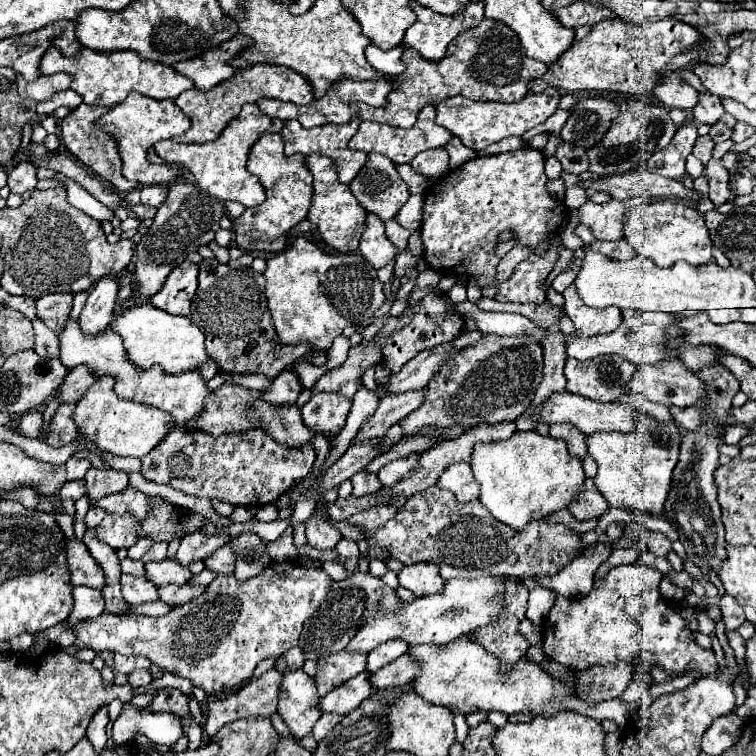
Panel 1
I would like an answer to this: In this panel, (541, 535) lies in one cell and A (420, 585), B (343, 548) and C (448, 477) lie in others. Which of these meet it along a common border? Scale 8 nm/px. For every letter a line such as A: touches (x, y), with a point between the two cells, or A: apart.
A: touches (431, 563)
B: touches (349, 538)
C: touches (454, 495)

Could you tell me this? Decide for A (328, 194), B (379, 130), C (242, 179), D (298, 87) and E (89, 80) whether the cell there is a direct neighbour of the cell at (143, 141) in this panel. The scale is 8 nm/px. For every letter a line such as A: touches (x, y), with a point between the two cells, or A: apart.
A: apart
B: apart
C: touches (176, 164)
D: touches (185, 115)
E: touches (143, 95)

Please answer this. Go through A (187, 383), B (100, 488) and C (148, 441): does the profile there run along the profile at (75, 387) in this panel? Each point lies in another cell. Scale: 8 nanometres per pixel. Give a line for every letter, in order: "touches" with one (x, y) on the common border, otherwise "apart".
A: touches (87, 367)
B: apart
C: touches (87, 390)

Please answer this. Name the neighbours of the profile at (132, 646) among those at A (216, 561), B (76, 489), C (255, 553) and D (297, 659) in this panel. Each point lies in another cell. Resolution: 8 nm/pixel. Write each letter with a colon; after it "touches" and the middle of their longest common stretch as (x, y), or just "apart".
A: touches (225, 573)
B: apart
C: touches (253, 576)
D: touches (287, 651)

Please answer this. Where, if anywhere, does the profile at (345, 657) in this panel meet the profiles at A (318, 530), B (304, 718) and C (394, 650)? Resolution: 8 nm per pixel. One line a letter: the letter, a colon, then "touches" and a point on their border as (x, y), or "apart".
A: apart
B: touches (316, 689)
C: touches (366, 662)

